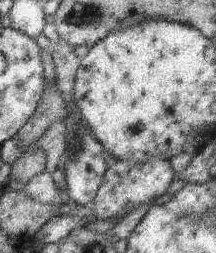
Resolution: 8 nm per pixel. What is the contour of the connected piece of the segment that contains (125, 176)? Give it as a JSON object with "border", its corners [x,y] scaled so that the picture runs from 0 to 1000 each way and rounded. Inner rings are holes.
{"border":[[[708,621],[667,644],[537,632],[532,648],[491,672],[477,719],[421,798],[417,826],[449,866],[519,870],[551,862],[560,870],[616,818],[699,798],[699,791],[787,755],[782,743],[806,719],[810,696],[815,684],[792,664],[787,636],[745,621]]]}

